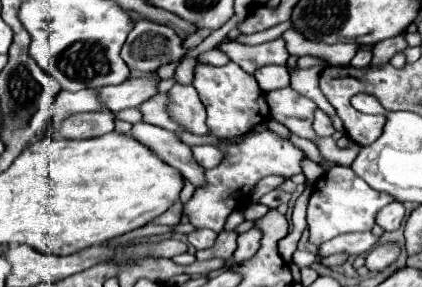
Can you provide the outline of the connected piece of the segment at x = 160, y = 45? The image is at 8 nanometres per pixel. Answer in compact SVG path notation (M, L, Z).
M136 20L120 56L128 68L150 74L164 64L182 62L188 52L182 42L184 40L172 28L148 20Z

